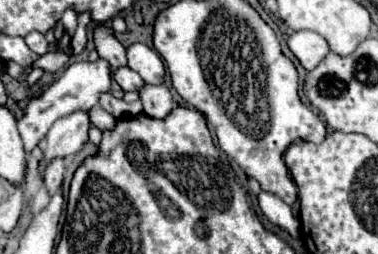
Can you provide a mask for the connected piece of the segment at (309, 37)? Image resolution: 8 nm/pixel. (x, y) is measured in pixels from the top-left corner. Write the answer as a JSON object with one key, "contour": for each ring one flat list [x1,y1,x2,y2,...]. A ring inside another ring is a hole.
{"contour":[[293,32,287,40,291,52,303,64,305,70,313,70,329,52,329,44,323,36,315,32]]}

